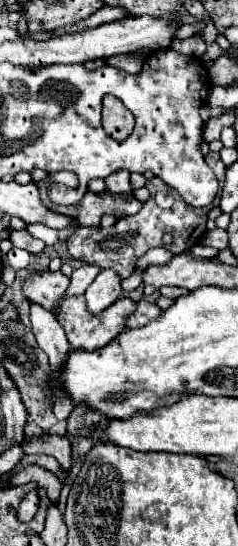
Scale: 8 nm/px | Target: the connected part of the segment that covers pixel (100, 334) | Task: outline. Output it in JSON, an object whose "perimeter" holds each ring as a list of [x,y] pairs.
{"perimeter":[[[77,295],[66,299],[61,304],[56,312],[56,317],[65,329],[69,343],[75,349],[89,349],[89,351],[93,351],[93,349],[99,349],[99,347],[107,345],[111,339],[115,339],[115,335],[125,331],[125,319],[133,311],[135,311],[135,303],[131,303],[129,297],[121,297],[111,307],[107,307],[107,311],[101,311],[99,315],[89,315],[84,296]]]}

